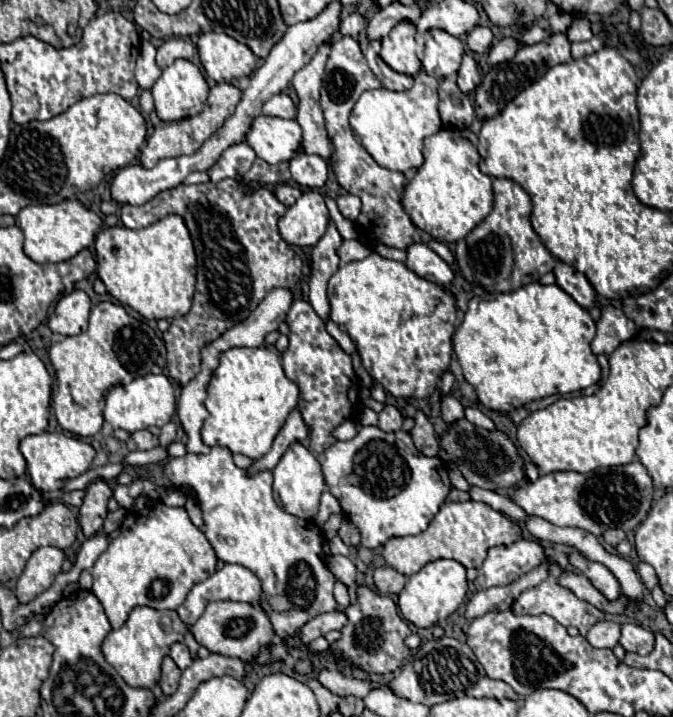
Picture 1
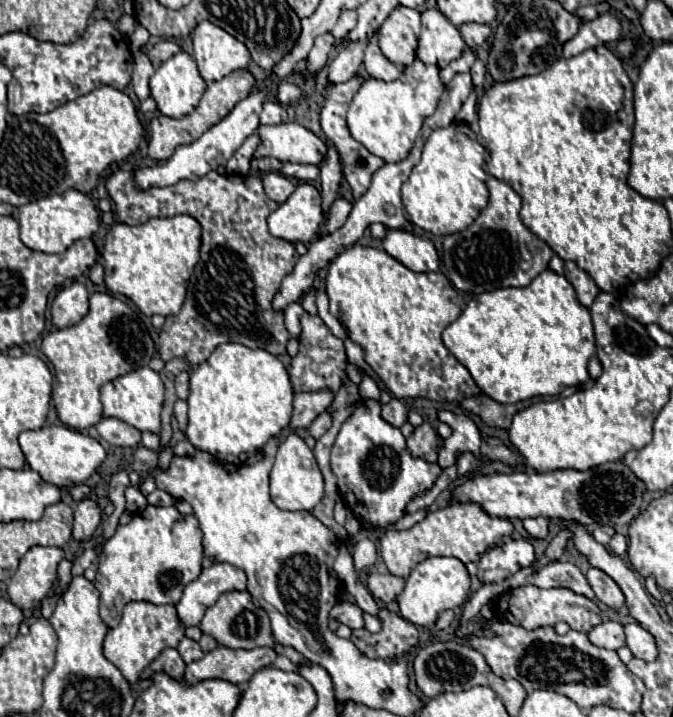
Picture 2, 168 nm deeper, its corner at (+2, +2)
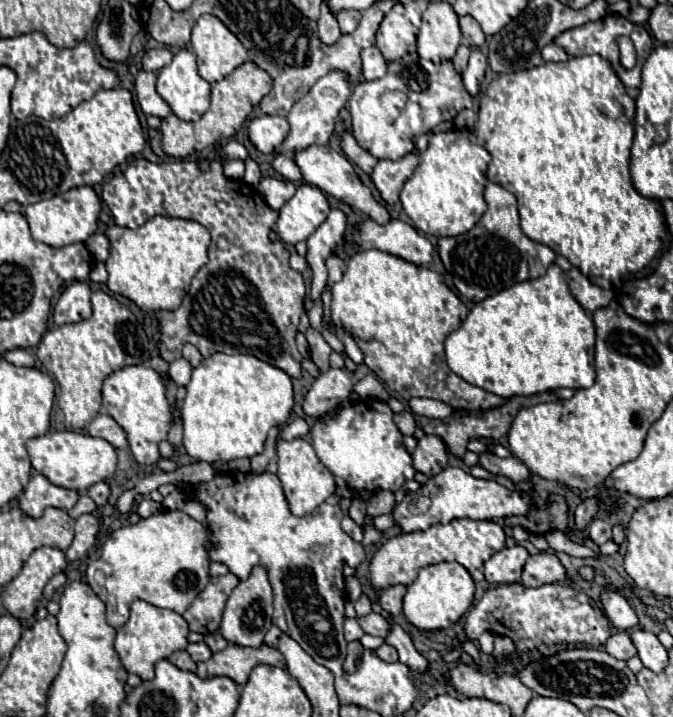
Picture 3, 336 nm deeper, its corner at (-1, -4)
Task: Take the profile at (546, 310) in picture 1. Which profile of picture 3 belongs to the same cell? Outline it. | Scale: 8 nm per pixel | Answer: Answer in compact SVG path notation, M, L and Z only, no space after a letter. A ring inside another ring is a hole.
M553 263L543 277L517 283L477 303L463 325L447 335L445 355L453 373L503 399L515 395L537 395L561 387L585 389L595 381L595 325L571 295L563 271Z

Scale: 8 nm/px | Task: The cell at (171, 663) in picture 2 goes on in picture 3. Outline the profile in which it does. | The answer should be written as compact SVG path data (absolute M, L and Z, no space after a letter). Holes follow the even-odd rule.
M175 651L171 657L169 657L169 661L175 665L175 667L179 667L179 669L183 669L183 671L195 671L195 663L191 661L191 657L187 655L187 651Z

